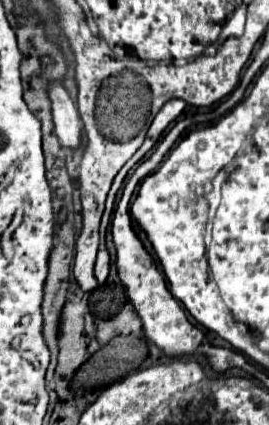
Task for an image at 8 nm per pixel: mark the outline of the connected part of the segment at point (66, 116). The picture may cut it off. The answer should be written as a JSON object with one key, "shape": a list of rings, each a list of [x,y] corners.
{"shape":[[[50,83],[48,93],[52,99],[54,127],[56,127],[56,135],[58,135],[60,143],[68,149],[78,149],[82,145],[84,123],[80,119],[76,103],[68,95],[68,91],[58,83]]]}

